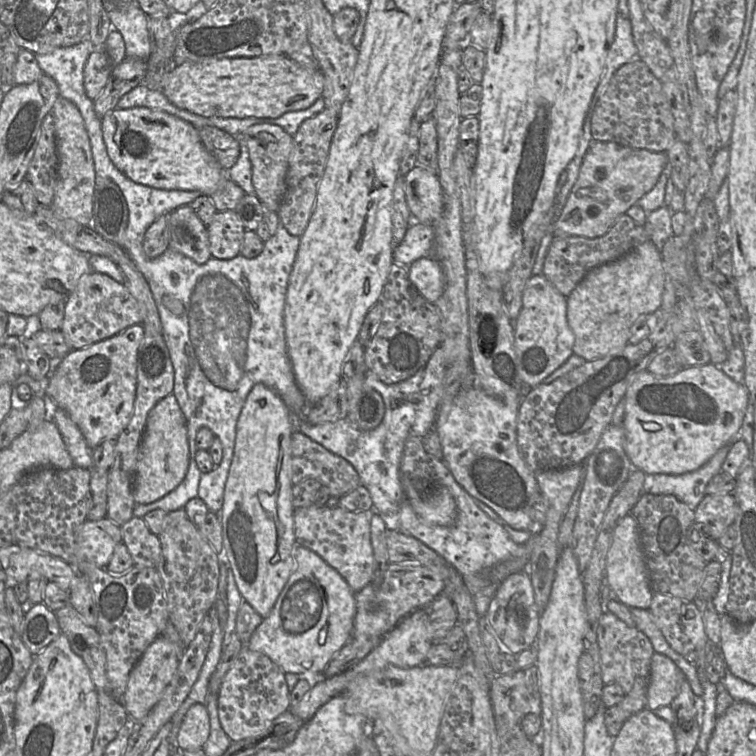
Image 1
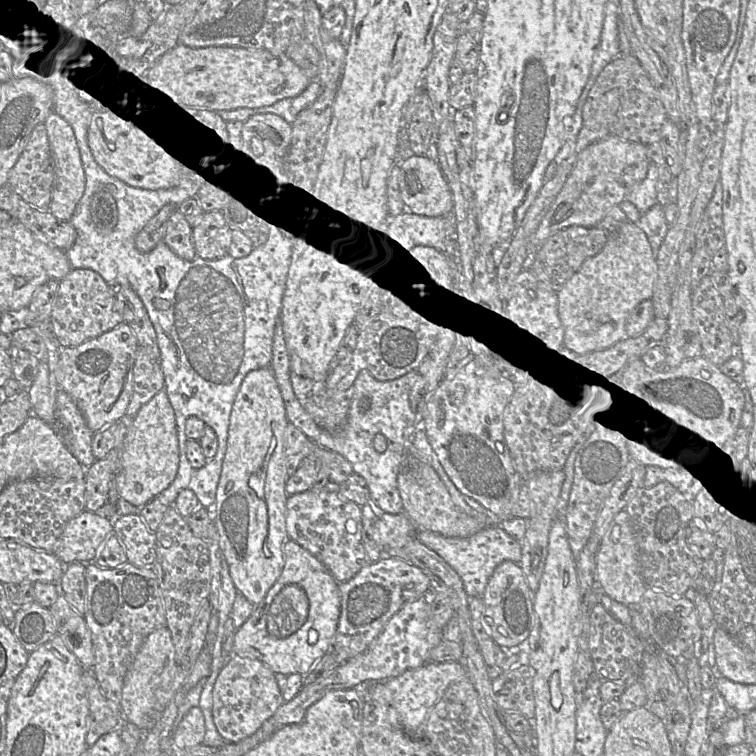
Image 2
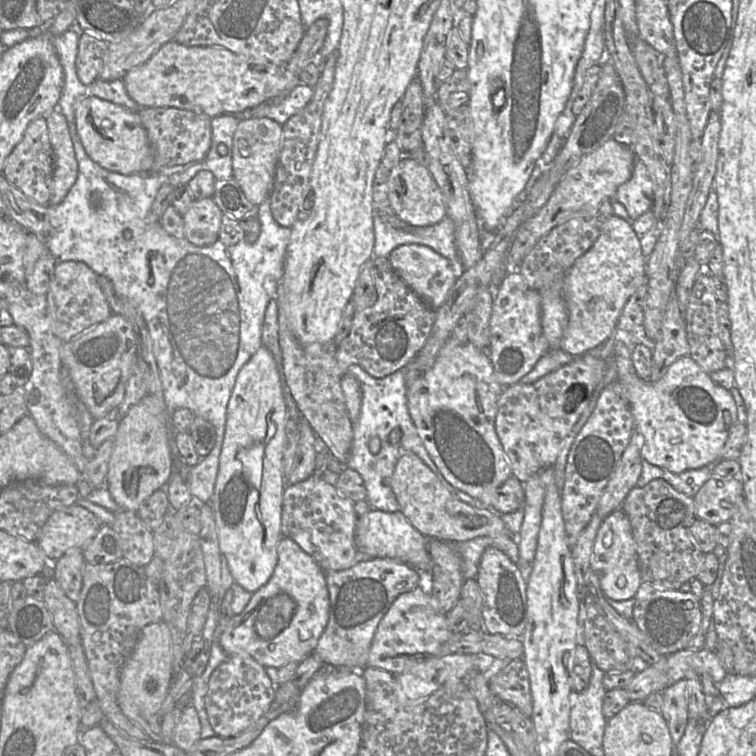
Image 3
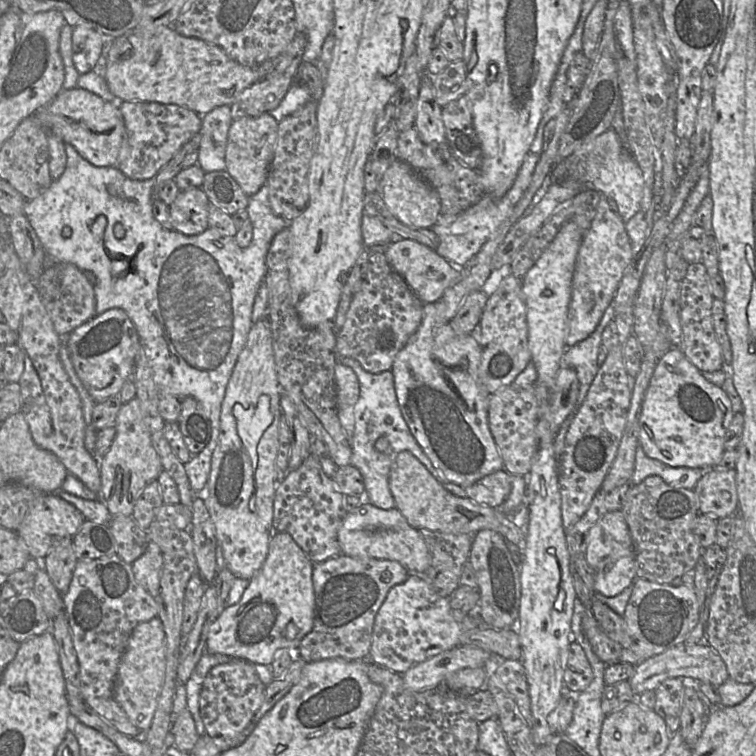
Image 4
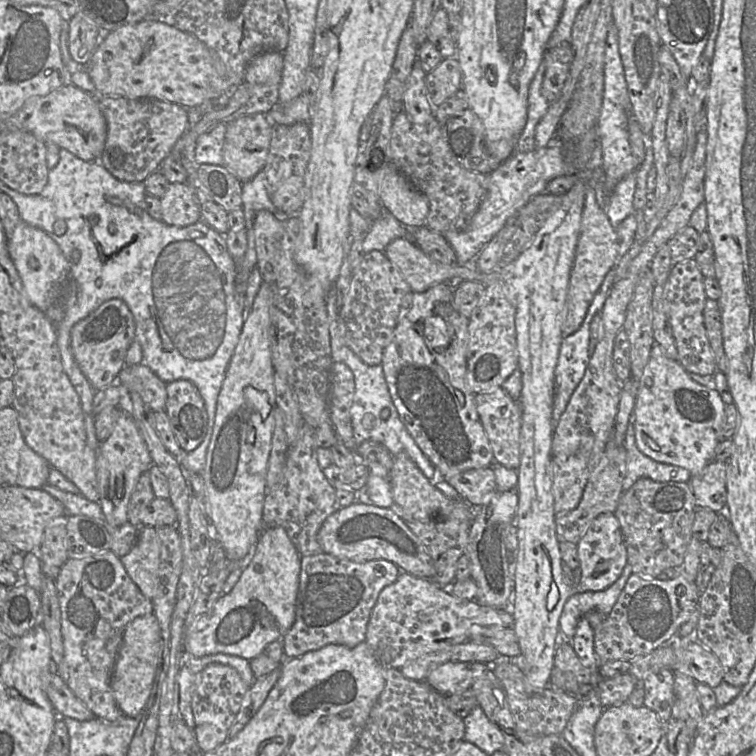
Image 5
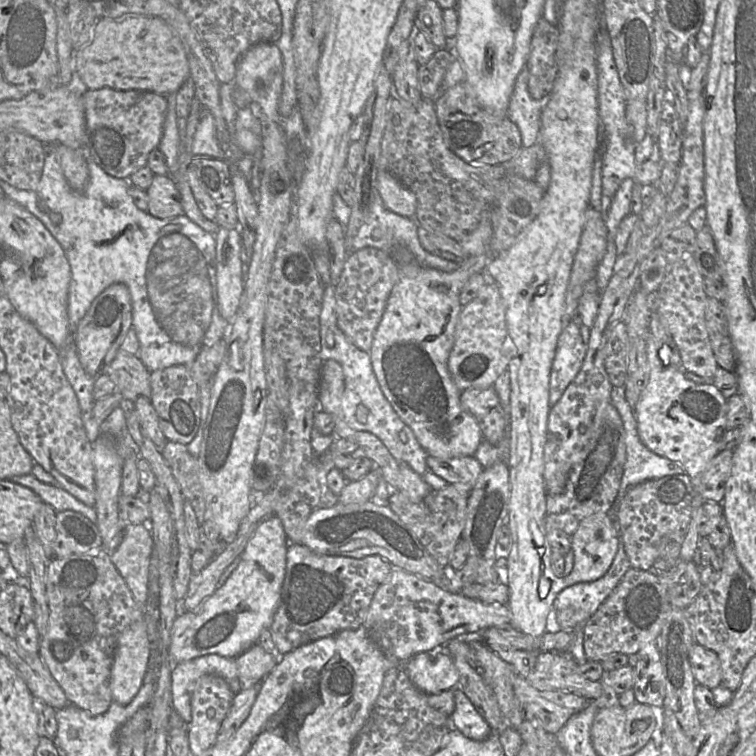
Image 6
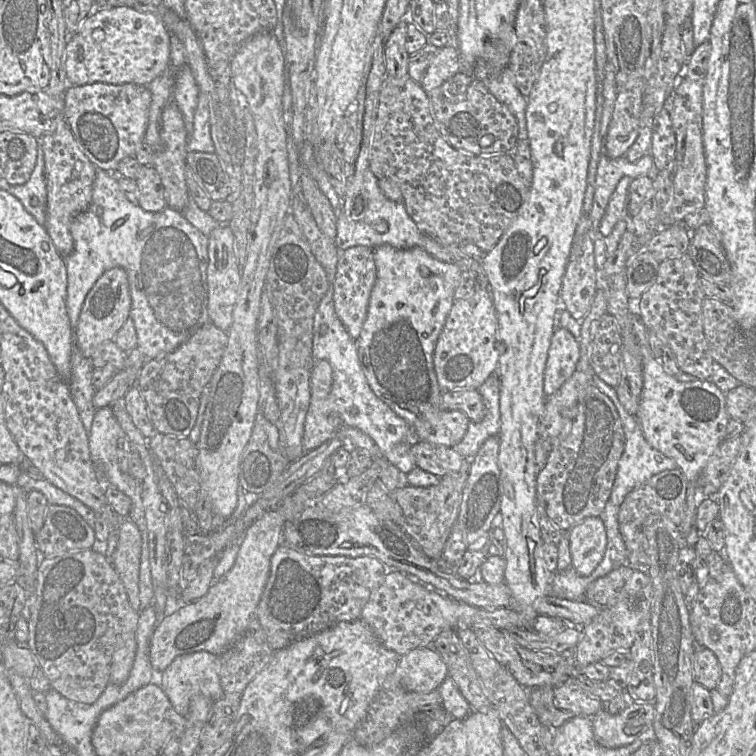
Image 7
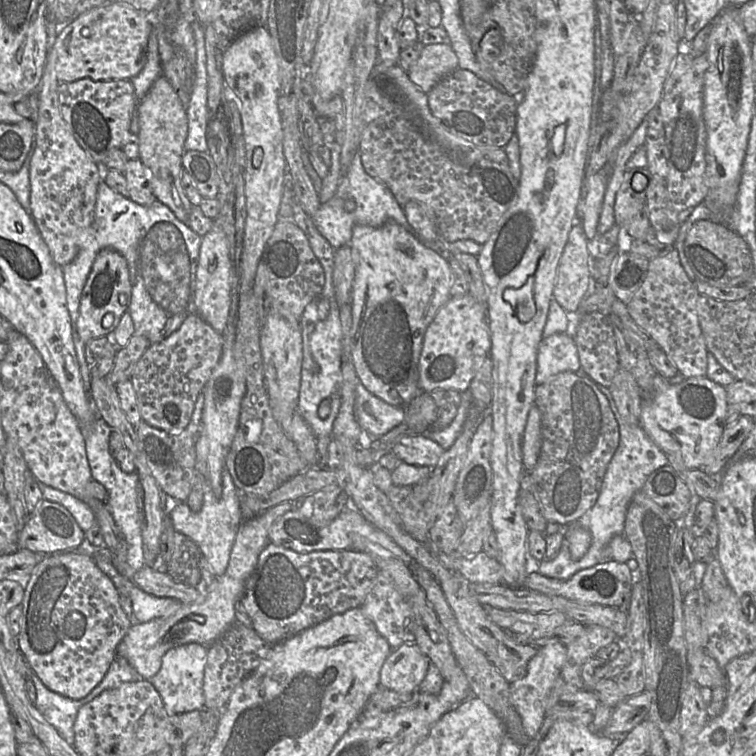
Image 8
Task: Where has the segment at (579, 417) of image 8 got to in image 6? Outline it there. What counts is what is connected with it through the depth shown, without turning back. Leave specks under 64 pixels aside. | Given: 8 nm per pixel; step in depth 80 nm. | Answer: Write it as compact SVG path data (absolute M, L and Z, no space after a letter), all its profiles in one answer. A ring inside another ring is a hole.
M612 402L602 403L596 409L592 424L575 451L571 455L571 469L563 491L559 494L547 492L547 514L552 522L568 536L572 536L585 518L600 512L608 512L616 507L616 497L620 486L626 459L625 432L619 412Z

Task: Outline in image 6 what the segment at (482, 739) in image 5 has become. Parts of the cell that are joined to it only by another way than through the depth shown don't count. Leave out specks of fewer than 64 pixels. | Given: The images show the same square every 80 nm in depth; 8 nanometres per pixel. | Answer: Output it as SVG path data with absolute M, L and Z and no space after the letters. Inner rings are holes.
M457 686L453 689L455 709L449 716L452 728L459 730L464 736L475 741L483 741L494 731L475 709L470 699Z

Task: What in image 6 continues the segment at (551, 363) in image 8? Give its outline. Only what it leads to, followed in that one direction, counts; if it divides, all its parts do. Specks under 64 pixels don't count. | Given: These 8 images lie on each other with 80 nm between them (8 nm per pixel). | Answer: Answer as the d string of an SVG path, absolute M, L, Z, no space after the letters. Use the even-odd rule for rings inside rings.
M576 315L574 321L563 327L558 337L550 374L550 408L559 401L584 361L587 344L583 342L581 324L583 324L581 317Z

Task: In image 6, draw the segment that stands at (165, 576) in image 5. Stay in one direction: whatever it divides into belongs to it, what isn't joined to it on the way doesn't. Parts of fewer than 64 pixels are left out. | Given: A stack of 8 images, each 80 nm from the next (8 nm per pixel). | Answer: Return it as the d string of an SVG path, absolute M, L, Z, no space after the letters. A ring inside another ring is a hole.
M125 523L123 540L111 559L132 592L135 602L144 606L148 599L148 581L153 538L146 524Z

